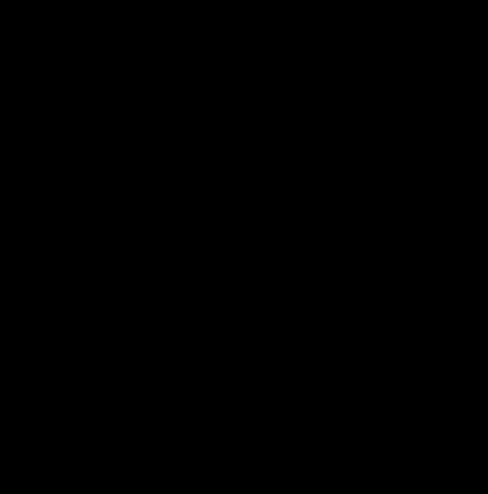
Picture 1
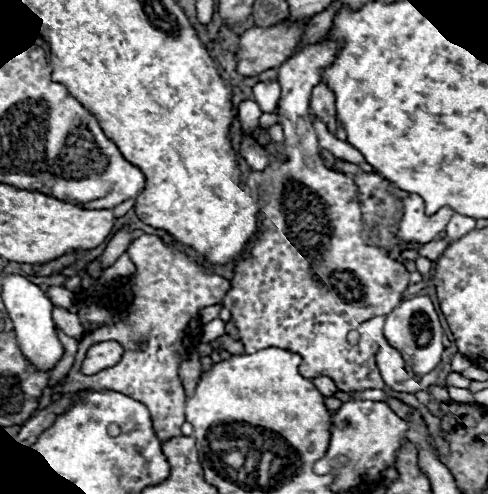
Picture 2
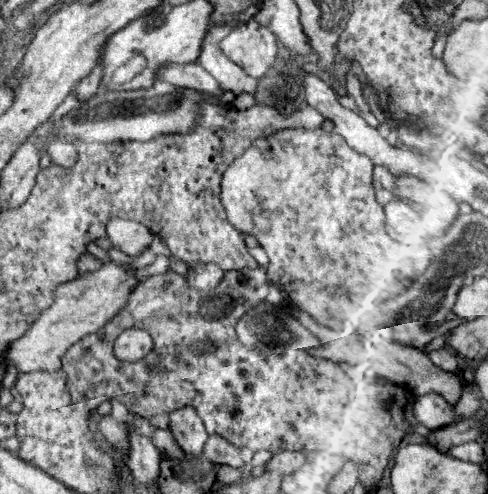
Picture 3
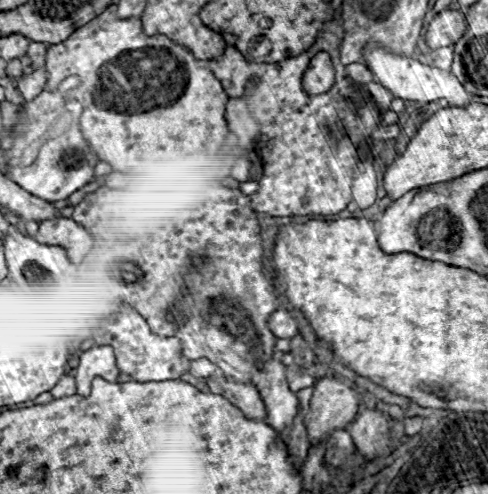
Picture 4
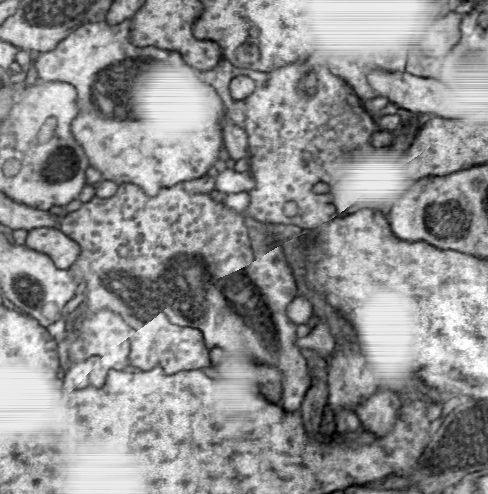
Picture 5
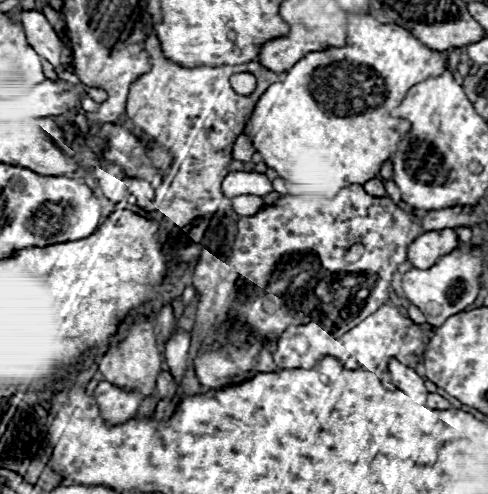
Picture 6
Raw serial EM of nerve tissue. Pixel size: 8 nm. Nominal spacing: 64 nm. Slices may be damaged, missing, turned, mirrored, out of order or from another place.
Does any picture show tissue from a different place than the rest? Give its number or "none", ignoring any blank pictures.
3

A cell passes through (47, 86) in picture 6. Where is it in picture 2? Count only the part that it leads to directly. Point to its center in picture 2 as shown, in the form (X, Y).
(29, 307)

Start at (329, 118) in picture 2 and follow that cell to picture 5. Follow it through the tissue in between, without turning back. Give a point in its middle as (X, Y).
(267, 380)

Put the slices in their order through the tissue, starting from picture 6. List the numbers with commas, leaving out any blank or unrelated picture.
6, 5, 4, 2

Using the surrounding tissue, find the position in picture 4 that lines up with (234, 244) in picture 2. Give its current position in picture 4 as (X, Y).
(269, 246)

